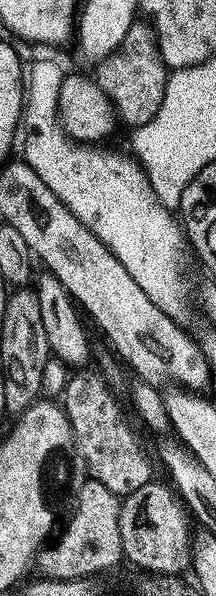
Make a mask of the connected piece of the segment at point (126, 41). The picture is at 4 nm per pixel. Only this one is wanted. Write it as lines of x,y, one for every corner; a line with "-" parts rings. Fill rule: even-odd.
137,20
126,32
122,44
106,60
94,67
94,77
97,84
106,92
116,109
117,119
124,122
128,128
145,126
158,116
158,108
162,108
162,96
166,92
169,67
165,66
160,49
156,43
156,35
152,33
147,21

